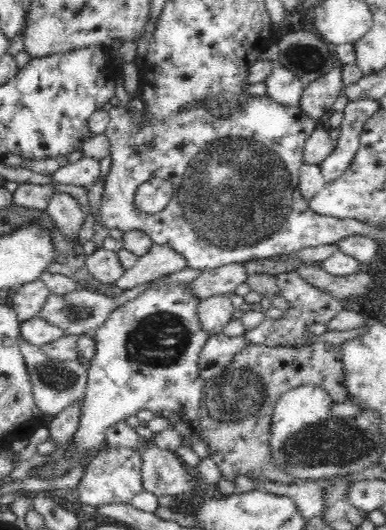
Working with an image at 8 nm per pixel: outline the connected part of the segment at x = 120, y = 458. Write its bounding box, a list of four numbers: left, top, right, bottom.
[75,445,144,507]

